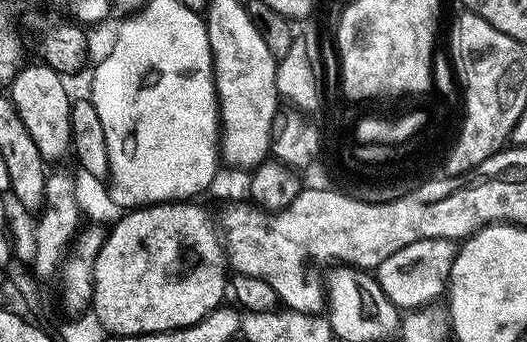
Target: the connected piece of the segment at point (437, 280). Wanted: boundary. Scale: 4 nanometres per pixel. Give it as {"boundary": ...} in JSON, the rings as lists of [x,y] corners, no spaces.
{"boundary":[[[447,237],[419,239],[395,251],[395,255],[387,255],[387,259],[383,259],[383,263],[376,267],[376,279],[389,302],[396,305],[398,310],[421,309],[424,305],[431,304],[440,293],[442,296],[446,292],[449,272],[453,260],[457,258],[458,248],[458,242]]]}

